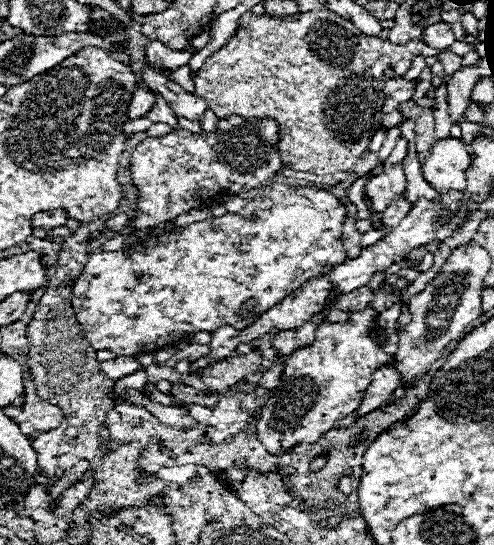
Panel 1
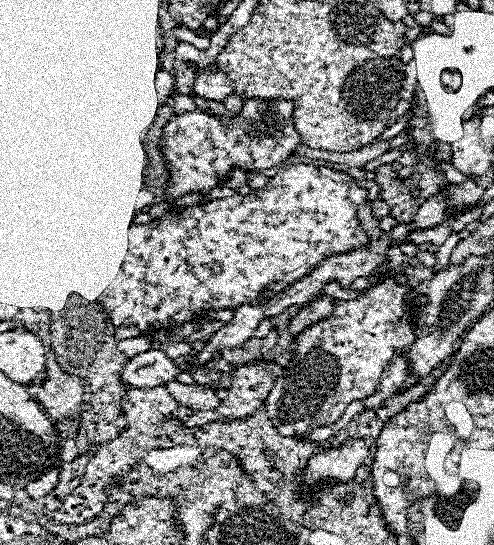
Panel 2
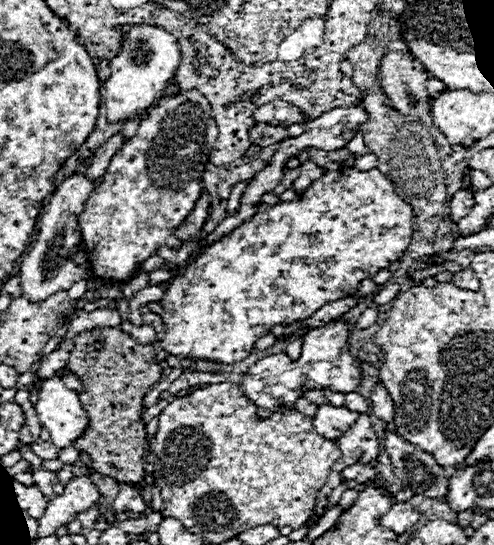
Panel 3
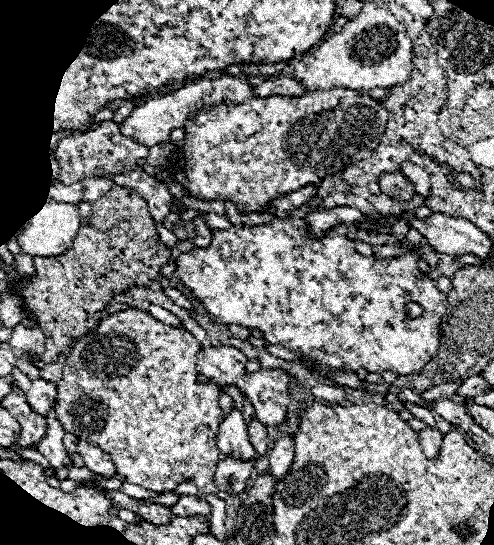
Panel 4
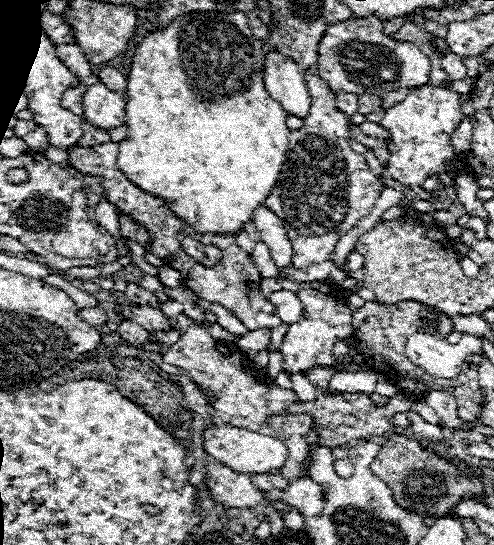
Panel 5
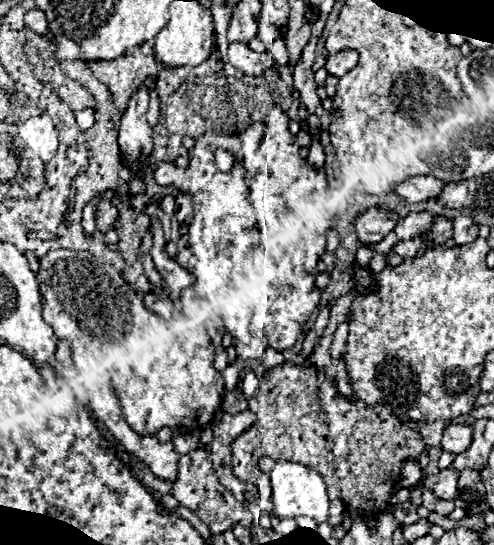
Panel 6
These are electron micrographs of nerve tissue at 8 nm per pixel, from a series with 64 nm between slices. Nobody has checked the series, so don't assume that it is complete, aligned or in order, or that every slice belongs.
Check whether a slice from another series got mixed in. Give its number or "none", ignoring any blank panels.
5

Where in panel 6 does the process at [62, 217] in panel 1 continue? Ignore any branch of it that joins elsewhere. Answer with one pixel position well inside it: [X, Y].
[339, 64]

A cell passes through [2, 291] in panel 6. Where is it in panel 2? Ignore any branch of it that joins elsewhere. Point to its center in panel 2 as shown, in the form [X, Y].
[340, 463]

